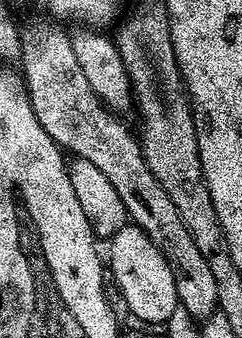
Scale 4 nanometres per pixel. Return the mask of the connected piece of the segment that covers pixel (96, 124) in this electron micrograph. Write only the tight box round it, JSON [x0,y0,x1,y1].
[20,24,218,321]

